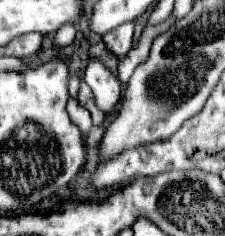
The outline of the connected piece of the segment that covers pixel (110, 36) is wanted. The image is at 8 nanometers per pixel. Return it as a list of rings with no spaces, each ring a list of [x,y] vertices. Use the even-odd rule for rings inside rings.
[[[127,22],[127,24],[121,24],[119,28],[113,28],[111,32],[107,32],[103,36],[103,40],[115,56],[125,58],[127,52],[131,50],[131,44],[133,44],[133,22]]]

